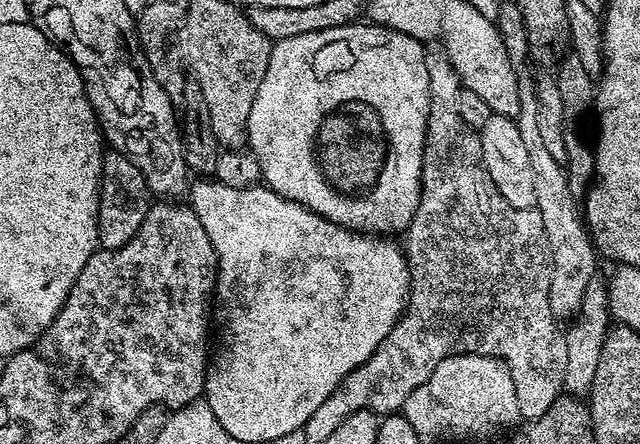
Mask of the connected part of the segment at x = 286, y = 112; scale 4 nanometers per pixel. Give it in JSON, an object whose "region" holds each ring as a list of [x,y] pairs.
{"region":[[[361,25],[327,28],[327,32],[307,32],[304,36],[291,36],[291,40],[273,43],[271,64],[267,64],[267,76],[263,76],[263,84],[259,84],[259,92],[255,92],[255,104],[251,104],[247,146],[259,160],[264,185],[279,196],[356,233],[397,236],[409,229],[421,199],[421,169],[429,115],[427,60],[423,43],[419,39],[398,30],[389,30],[386,26]]]}

